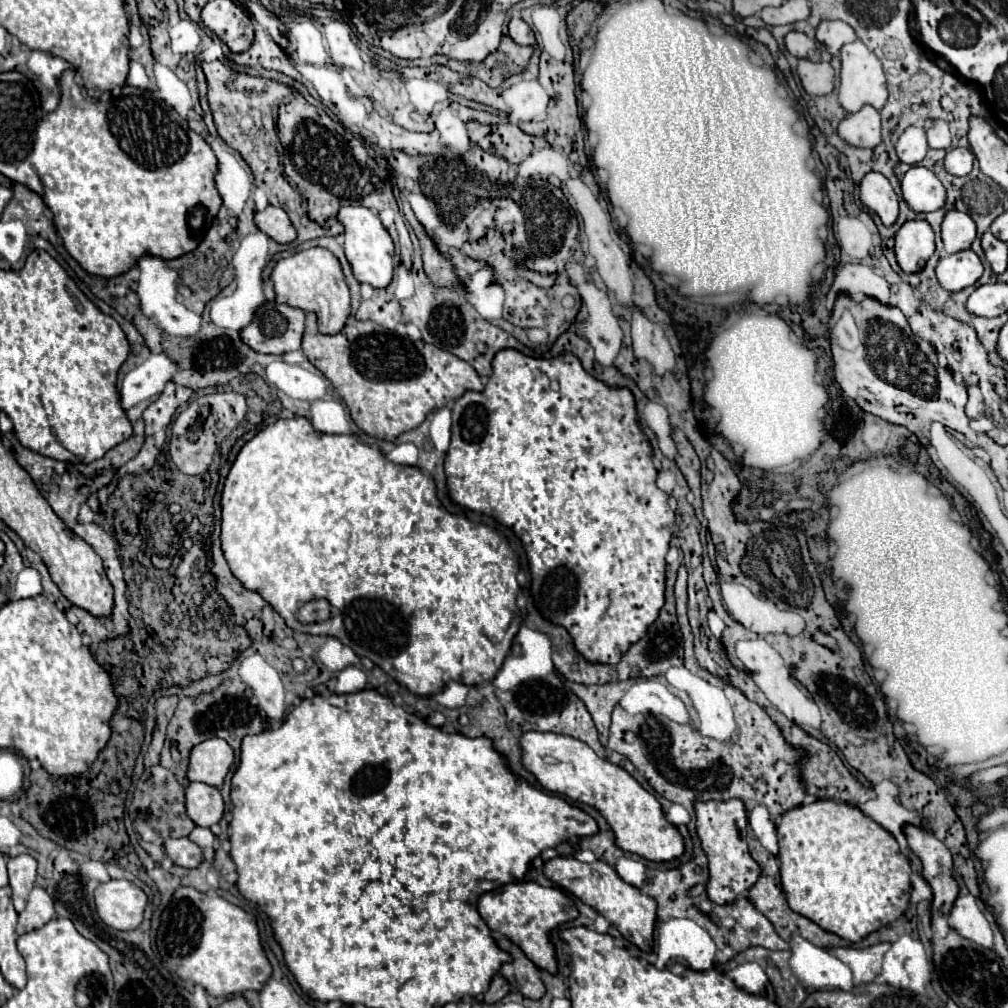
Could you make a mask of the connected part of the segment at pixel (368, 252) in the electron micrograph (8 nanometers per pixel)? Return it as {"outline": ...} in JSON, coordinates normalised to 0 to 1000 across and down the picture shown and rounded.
{"outline":[[[339,205],[335,209],[335,219],[341,223],[341,251],[349,265],[349,273],[357,281],[365,281],[371,287],[385,285],[391,267],[391,241],[375,213],[363,205]]]}

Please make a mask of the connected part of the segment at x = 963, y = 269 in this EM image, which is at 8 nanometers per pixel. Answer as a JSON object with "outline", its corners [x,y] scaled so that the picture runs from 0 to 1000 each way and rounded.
{"outline":[[[952,249],[946,253],[935,253],[929,263],[929,273],[933,283],[942,289],[954,289],[966,283],[976,271],[974,259],[966,249]]]}

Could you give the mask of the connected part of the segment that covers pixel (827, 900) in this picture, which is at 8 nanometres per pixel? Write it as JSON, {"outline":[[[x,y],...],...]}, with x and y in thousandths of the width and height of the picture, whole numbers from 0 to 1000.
{"outline":[[[813,793],[804,799],[794,799],[780,805],[770,824],[774,838],[774,872],[782,898],[786,904],[812,916],[815,922],[849,936],[873,920],[889,914],[901,902],[905,882],[903,856],[893,846],[889,832],[851,801]]]}

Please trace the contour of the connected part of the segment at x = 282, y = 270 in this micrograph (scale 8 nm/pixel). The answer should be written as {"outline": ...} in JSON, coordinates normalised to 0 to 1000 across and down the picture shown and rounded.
{"outline":[[[312,245],[312,247],[298,249],[290,255],[278,257],[272,263],[268,277],[272,281],[274,293],[284,295],[284,301],[288,305],[296,305],[304,311],[310,309],[315,313],[317,330],[331,332],[341,324],[347,313],[347,289],[341,281],[341,273],[335,257],[325,247]]]}

